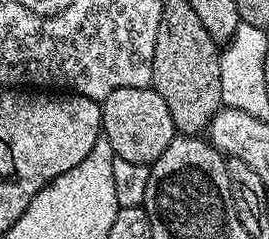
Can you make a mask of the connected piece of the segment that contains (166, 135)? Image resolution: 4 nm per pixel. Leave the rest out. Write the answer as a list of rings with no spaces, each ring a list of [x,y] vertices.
[[[118,87],[118,91],[110,91],[102,102],[100,110],[102,137],[110,143],[116,156],[130,163],[142,163],[151,166],[152,162],[170,147],[173,137],[177,136],[174,119],[170,119],[170,110],[162,95],[154,88]]]

